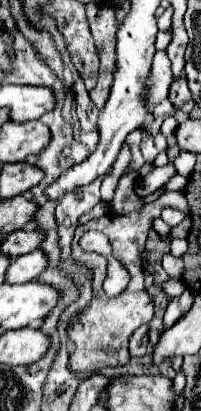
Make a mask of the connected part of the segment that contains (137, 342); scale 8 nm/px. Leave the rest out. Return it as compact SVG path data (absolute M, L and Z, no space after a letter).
M142 325L130 337L130 355L142 357L146 353L148 353L148 325Z

